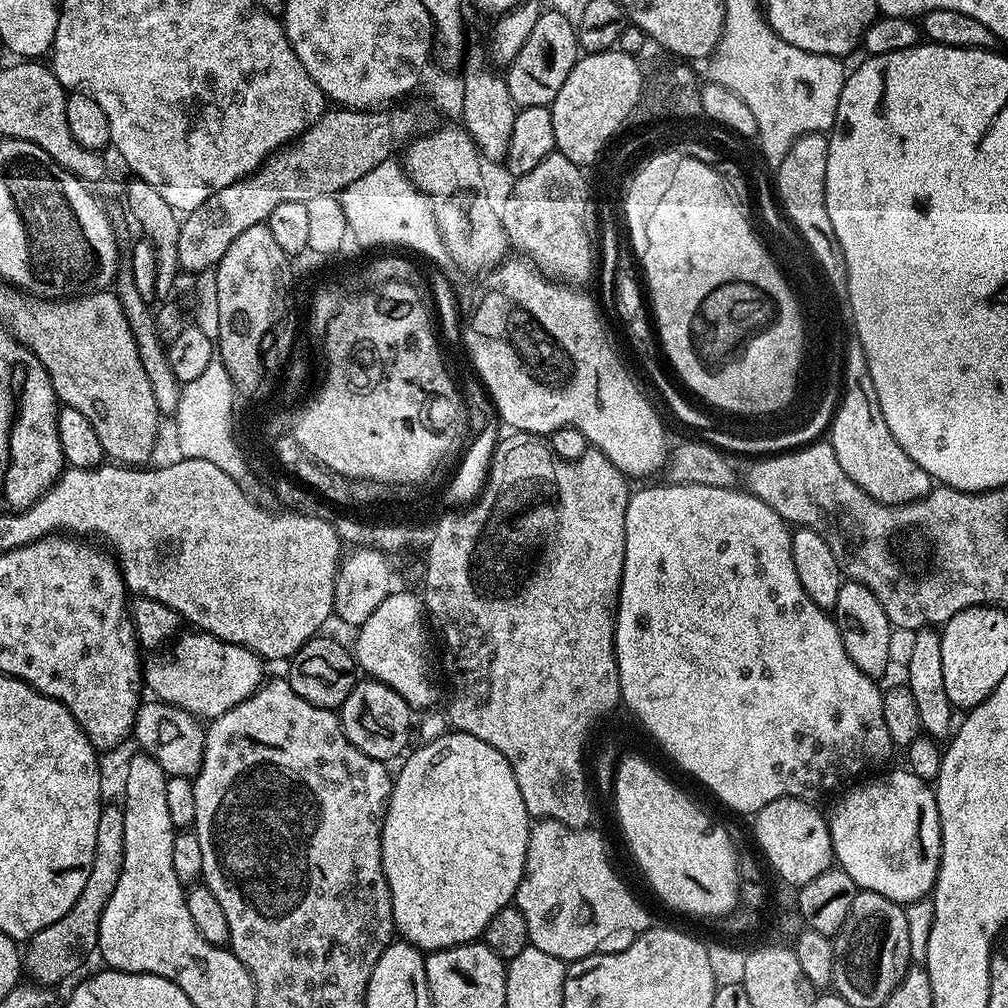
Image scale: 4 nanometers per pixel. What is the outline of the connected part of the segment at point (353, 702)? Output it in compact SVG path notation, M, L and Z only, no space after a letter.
M371 678L357 679L346 702L340 705L338 715L346 738L350 738L362 754L370 754L370 758L375 760L392 762L396 755L399 757L409 747L408 739L414 736L413 709L394 690L390 690L390 686Z

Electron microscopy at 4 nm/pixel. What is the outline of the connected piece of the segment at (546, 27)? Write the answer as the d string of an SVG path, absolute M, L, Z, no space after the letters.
M541 11L530 38L526 38L522 50L518 50L518 58L514 58L514 62L507 65L506 79L510 98L520 108L551 105L558 90L562 90L562 82L566 82L570 70L574 70L581 55L577 25L557 12Z

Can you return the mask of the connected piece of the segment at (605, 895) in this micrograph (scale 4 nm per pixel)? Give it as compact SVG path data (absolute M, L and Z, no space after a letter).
M536 820L528 833L524 876L516 891L514 905L526 920L529 945L546 950L546 954L554 954L554 958L565 962L596 955L607 945L604 943L619 932L639 934L654 924L651 914L636 901L635 894L612 869L612 860L608 857L603 838L592 831L591 827L571 828L557 820Z

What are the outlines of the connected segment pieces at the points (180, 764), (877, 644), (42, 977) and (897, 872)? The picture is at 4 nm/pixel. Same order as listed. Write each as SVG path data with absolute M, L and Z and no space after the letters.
M163 702L141 703L136 715L134 740L137 740L139 751L154 757L158 766L170 776L187 776L195 778L204 761L205 725L186 710L175 708L173 704Z
M845 579L844 584L838 590L834 619L838 630L842 632L846 654L850 654L850 660L854 662L854 666L858 666L862 674L880 678L892 660L894 629L890 618L886 618L886 610L882 610L882 602L874 598L874 590L870 590L857 580Z
M105 803L98 818L98 838L94 838L94 862L90 866L90 878L82 886L82 894L58 922L50 922L46 930L38 930L27 941L22 964L33 981L45 986L57 986L67 976L72 976L84 964L88 955L97 951L100 942L100 923L102 910L110 902L110 894L118 887L118 878L122 878L122 854L126 854L126 818L119 803Z
M907 770L888 772L850 789L826 819L835 863L854 878L857 889L877 892L901 906L931 893L940 869L942 830L929 781Z

